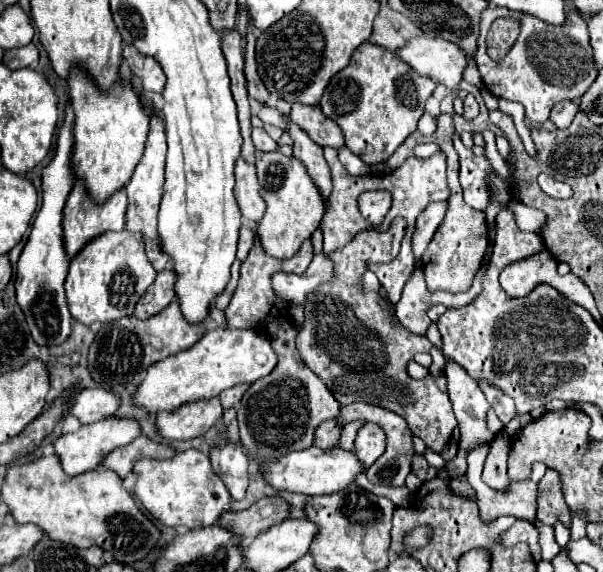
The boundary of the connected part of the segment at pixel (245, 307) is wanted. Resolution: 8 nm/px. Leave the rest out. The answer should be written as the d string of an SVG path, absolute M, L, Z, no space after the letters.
M309 239L304 241L300 251L292 259L284 259L284 261L268 257L262 251L262 247L256 243L252 247L248 259L240 267L238 287L232 295L228 309L224 311L230 327L254 327L254 329L268 331L268 335L272 339L272 349L278 355L278 363L276 363L272 375L258 379L244 393L244 397L240 401L240 411L238 411L240 441L246 447L248 457L252 461L280 457L288 451L312 447L316 427L324 419L336 417L340 411L340 403L334 399L334 395L328 391L328 387L300 359L296 343L294 343L298 329L288 319L286 305L274 295L272 283L270 283L272 275L278 271L302 275L308 269L312 257L314 257L314 253L312 253L312 243Z

